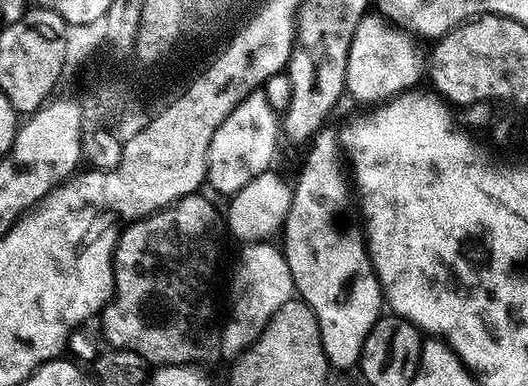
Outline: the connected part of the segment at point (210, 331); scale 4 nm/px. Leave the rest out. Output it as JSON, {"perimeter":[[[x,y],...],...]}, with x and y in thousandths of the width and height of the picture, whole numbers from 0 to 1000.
{"perimeter":[[[383,503],[348,508],[331,528],[292,549],[273,570],[231,588],[214,653],[214,775],[189,811],[191,850],[218,902],[241,902],[290,948],[381,948],[386,933],[413,920],[419,899],[411,777],[403,769],[403,723],[419,663],[422,570],[415,539]]]}

